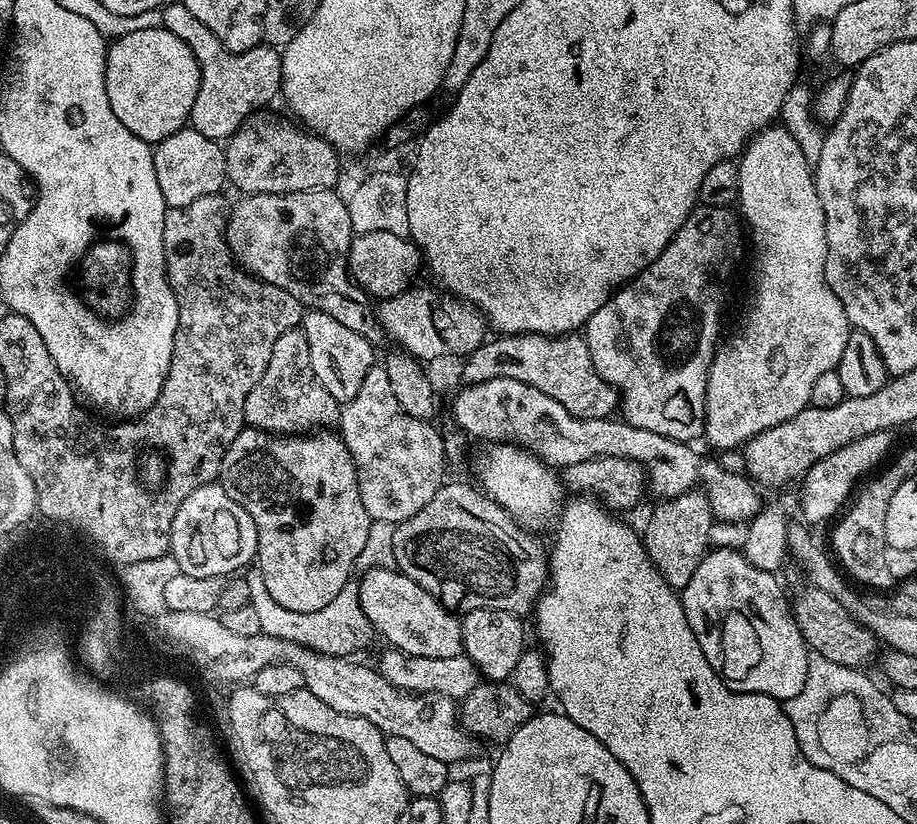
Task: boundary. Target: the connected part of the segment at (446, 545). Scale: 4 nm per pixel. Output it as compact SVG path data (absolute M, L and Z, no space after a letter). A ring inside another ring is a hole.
M445 483L444 487L438 490L438 494L434 494L434 498L430 498L430 502L426 502L426 506L422 506L422 510L418 510L418 514L414 514L408 520L395 525L392 536L392 556L395 567L403 572L405 576L409 576L414 582L418 582L418 586L422 586L422 590L426 590L433 598L440 603L441 606L448 609L450 612L457 614L466 613L470 610L478 610L479 608L493 608L494 610L506 610L512 612L515 616L521 618L527 617L535 609L537 600L544 595L546 585L550 580L550 560L546 555L546 548L539 544L534 537L531 536L531 531L525 530L512 517L502 505L497 504L491 496L484 495L479 487L471 488L468 484L452 484Z

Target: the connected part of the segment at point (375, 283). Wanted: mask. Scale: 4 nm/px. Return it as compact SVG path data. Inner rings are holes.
M385 231L374 233L362 233L353 235L352 245L348 251L348 275L352 277L352 283L357 284L360 289L367 292L373 301L379 302L386 298L394 298L396 294L402 294L413 287L416 275L422 272L422 257L416 243L408 236L399 236Z

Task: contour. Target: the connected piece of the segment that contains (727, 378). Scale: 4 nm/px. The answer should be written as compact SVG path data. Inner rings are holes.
M769 126L753 139L752 143L744 149L738 160L740 166L740 199L738 201L738 212L743 223L752 231L752 244L756 247L756 273L752 276L752 305L740 324L740 329L732 337L725 339L719 345L712 359L710 374L708 375L708 402L706 404L707 416L704 423L705 441L716 447L716 450L739 449L748 443L750 438L762 434L762 430L770 430L770 426L778 426L790 418L797 416L801 410L809 407L810 390L814 390L814 382L820 375L833 371L842 358L842 350L846 350L850 325L846 318L846 310L842 302L830 290L830 286L824 277L826 266L826 222L822 202L818 202L818 190L816 189L816 178L813 165L806 162L806 154L802 154L802 146L794 140L794 134L790 134L783 126Z

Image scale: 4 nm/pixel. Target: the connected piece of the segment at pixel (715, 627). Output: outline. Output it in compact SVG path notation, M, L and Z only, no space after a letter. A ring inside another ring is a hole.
M713 547L698 562L694 578L680 592L680 601L702 654L725 684L735 692L766 694L783 702L806 686L810 649L776 579L777 573L752 566L743 551Z

